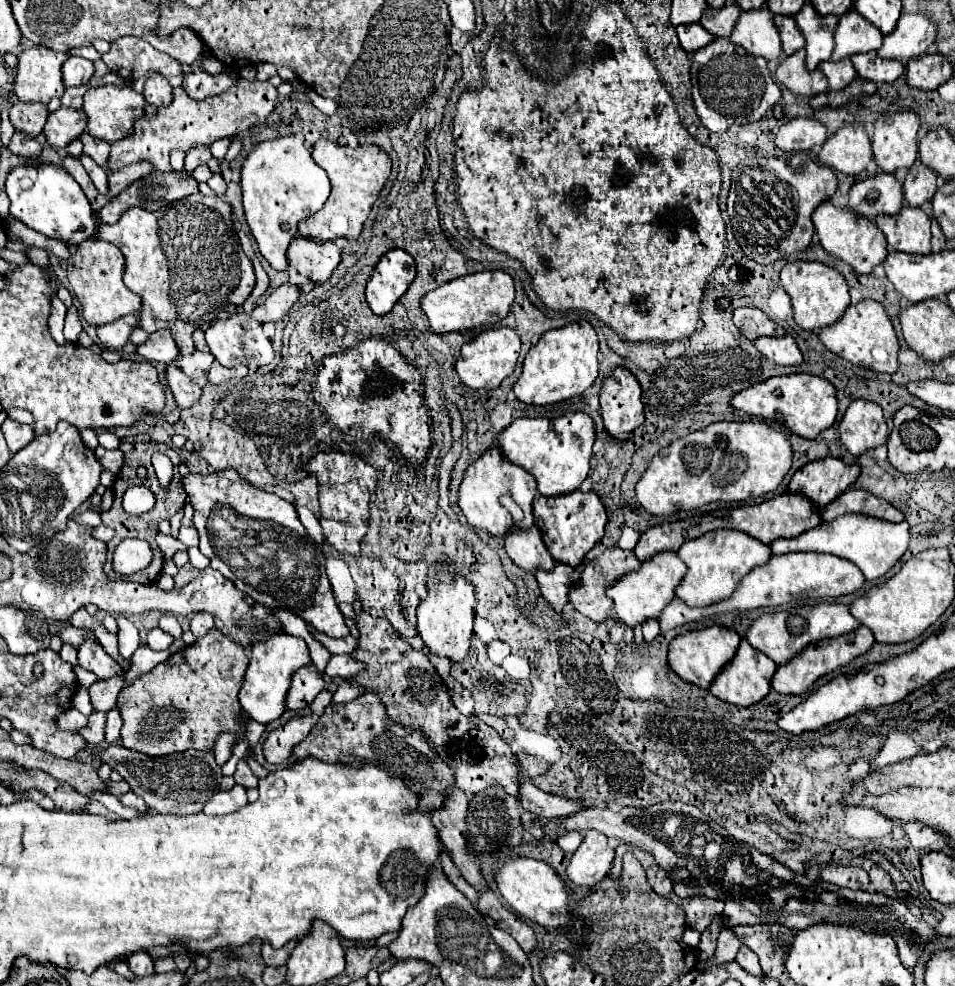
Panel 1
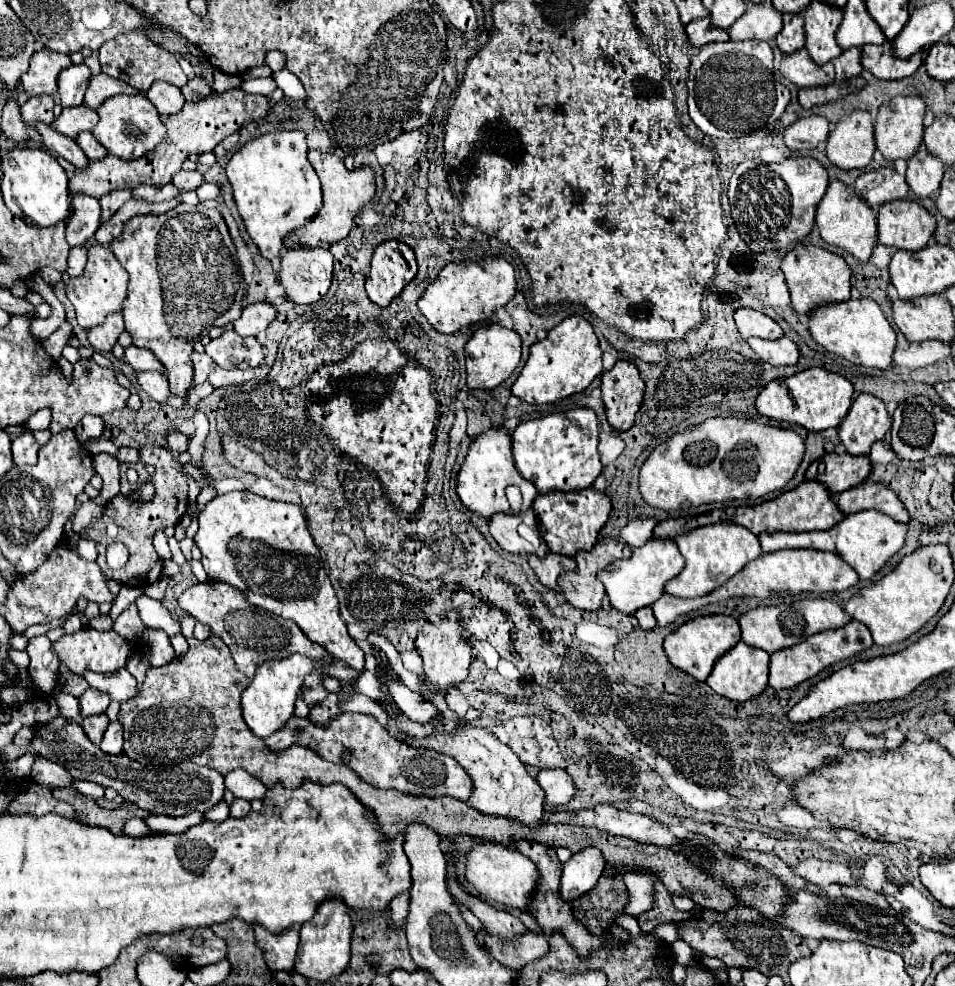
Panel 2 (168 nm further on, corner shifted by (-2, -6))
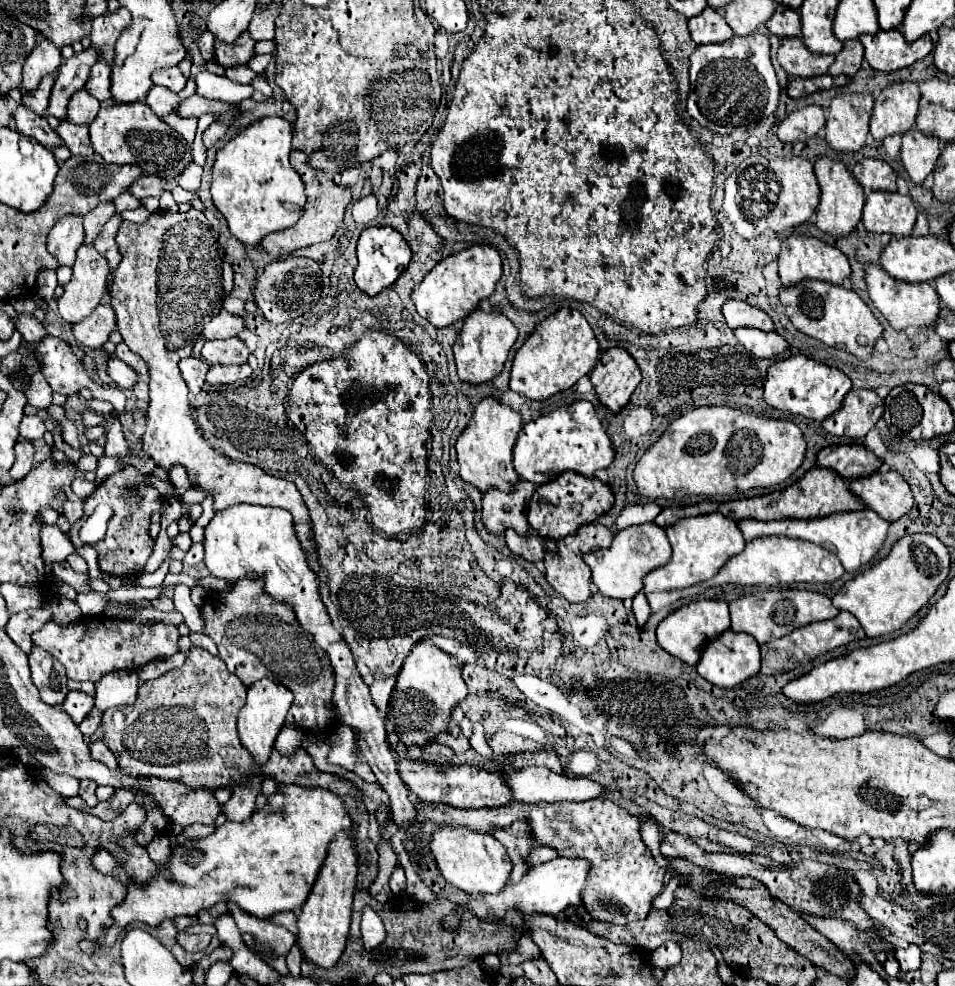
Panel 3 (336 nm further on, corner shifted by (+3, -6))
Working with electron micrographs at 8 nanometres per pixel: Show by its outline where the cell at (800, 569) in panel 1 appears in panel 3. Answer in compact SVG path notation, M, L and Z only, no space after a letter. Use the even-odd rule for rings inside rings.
M781 536L781 538L747 542L745 552L733 556L733 560L729 560L729 564L725 564L725 568L721 568L721 572L717 576L713 576L713 580L705 580L701 584L695 584L693 588L683 588L683 590L673 590L673 592L653 592L653 594L647 594L647 600L649 600L651 610L659 612L659 610L671 606L673 602L677 602L679 598L697 596L697 594L705 592L707 588L715 588L715 586L725 586L725 584L781 586L781 584L793 584L793 582L825 584L825 582L839 580L843 574L845 574L843 564L829 550L825 550L817 544L803 542L803 540L785 540Z

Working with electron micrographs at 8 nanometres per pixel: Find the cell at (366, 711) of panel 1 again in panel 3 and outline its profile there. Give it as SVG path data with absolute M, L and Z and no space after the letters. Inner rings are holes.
M397 756L397 772L401 780L407 784L409 792L413 792L419 800L429 804L447 804L453 808L463 810L477 810L477 808L493 808L505 806L513 794L509 786L501 782L501 778L493 772L475 768L475 766L451 766L451 764L435 764L425 760L415 760L411 756Z

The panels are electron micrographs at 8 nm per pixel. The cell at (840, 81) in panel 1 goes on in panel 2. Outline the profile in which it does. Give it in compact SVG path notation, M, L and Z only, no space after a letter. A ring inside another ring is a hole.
M848 48L838 58L832 60L832 64L836 68L836 80L838 82L842 82L846 78L852 78L852 76L858 76L862 72L860 54L862 54L860 48Z

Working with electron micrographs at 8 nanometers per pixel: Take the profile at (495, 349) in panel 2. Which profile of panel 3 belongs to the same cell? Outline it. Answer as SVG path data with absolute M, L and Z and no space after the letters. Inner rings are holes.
M477 308L477 312L465 318L465 326L457 336L457 342L453 344L459 378L469 384L481 384L481 382L493 380L503 370L503 364L515 340L517 340L517 328L507 316L499 312L487 314L481 308Z

